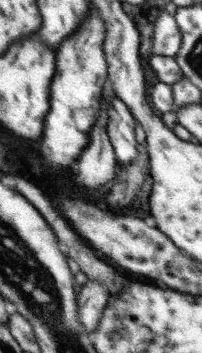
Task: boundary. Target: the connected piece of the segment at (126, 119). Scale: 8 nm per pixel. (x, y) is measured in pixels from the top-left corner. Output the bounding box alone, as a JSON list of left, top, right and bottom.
[107,97,138,164]

